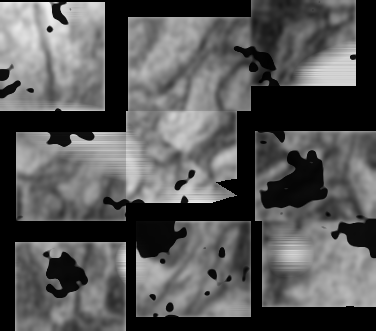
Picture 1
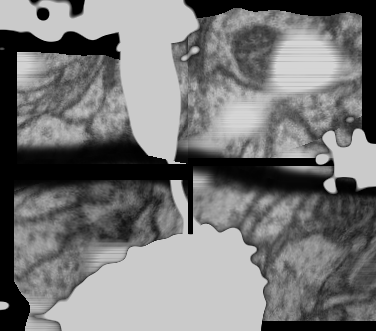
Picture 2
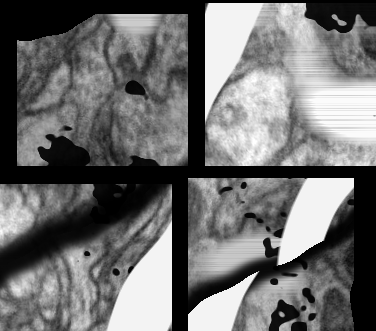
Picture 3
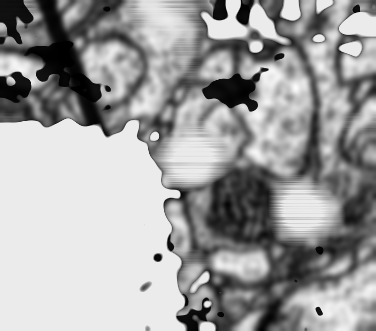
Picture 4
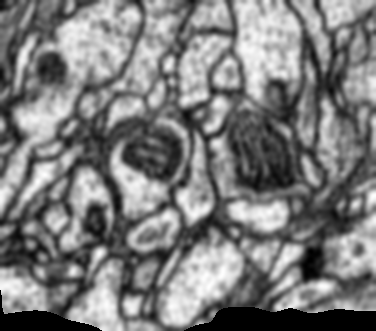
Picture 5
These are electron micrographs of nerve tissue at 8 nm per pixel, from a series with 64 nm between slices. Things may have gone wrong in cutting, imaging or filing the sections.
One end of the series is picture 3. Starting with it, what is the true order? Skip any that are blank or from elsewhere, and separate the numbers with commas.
3, 2, 1, 4, 5

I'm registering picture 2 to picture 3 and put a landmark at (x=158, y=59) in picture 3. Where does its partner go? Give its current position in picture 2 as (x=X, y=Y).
(x=206, y=66)

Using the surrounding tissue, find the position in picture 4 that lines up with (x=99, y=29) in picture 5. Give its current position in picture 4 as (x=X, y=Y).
(x=103, y=62)

